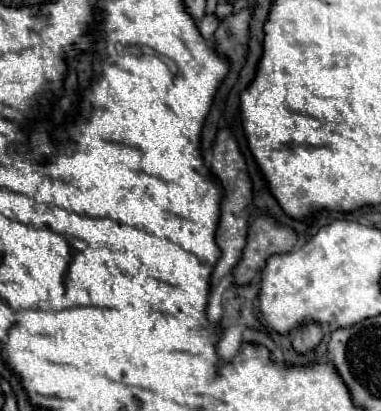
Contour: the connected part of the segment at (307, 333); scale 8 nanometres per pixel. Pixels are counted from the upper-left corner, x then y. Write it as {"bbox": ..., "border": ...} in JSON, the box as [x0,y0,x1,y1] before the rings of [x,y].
{"bbox":[292,325,322,353],"border":[[[302,325],[300,329],[294,331],[292,335],[292,345],[296,349],[296,353],[308,353],[308,351],[314,351],[322,341],[322,329],[320,325]]]}

